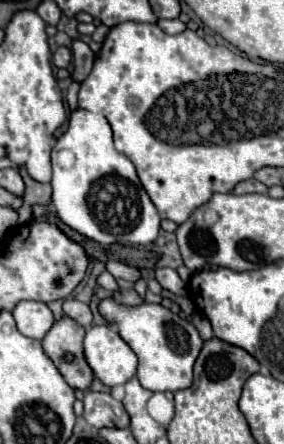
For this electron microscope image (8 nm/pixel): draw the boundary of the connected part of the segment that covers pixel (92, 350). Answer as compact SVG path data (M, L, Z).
M107 324L91 326L85 332L85 358L103 384L117 386L135 376L137 356L129 344Z

